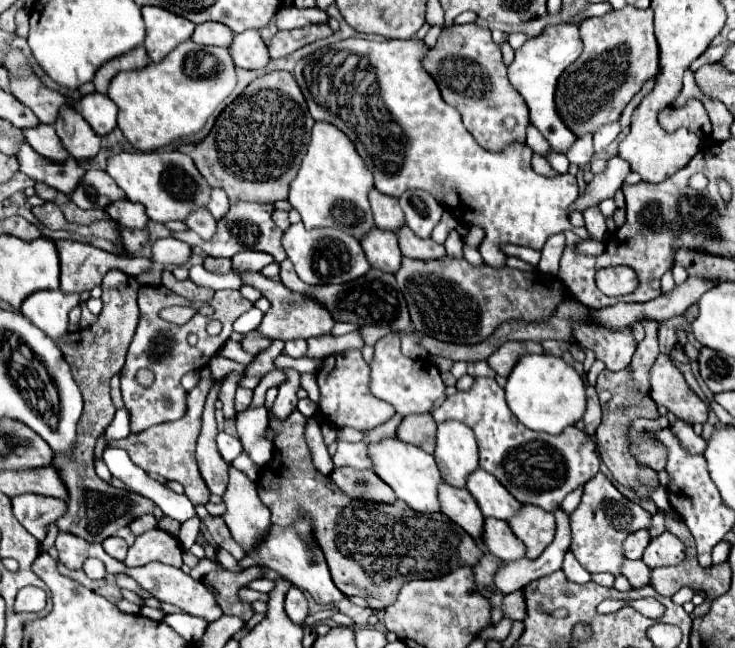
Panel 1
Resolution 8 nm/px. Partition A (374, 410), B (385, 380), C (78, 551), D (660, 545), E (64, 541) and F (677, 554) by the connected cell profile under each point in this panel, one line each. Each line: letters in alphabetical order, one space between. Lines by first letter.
A
B
C E
D F

